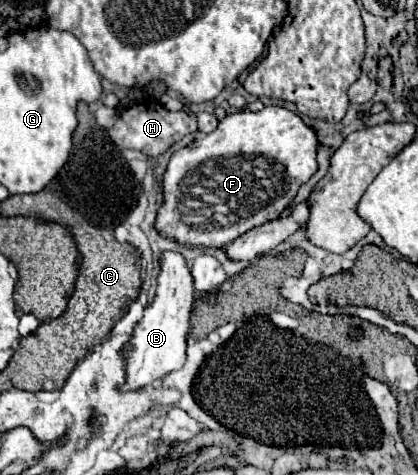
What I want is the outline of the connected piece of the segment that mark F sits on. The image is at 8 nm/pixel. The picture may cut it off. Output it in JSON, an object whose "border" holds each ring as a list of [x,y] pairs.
{"border":[[[268,105],[256,113],[248,109],[230,113],[212,133],[192,141],[180,151],[174,151],[164,173],[164,213],[160,205],[156,229],[162,235],[174,237],[182,243],[198,247],[224,247],[246,231],[282,215],[282,211],[296,197],[300,185],[318,171],[316,151],[316,129],[306,125],[294,111],[286,107]]]}

